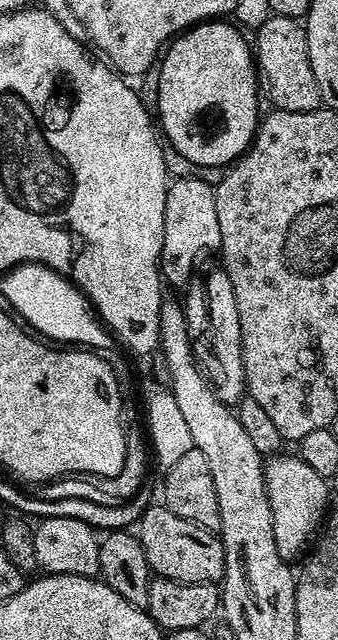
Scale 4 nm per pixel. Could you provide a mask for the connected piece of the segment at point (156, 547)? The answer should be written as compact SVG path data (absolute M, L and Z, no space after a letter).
M151 506L139 518L136 535L144 546L144 554L154 576L176 582L217 585L226 574L226 555L221 539L206 528L196 526L165 506Z

